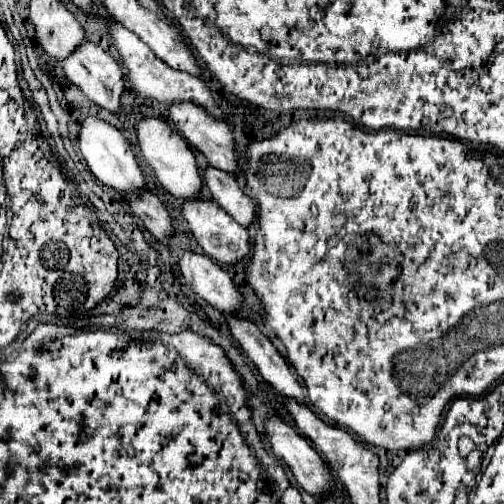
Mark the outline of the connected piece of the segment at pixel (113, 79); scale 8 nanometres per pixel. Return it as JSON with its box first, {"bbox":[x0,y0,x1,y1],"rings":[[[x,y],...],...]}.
{"bbox":[62,40,124,112],"rings":[[[84,40],[70,56],[66,56],[62,60],[62,68],[66,72],[66,78],[78,86],[92,102],[96,102],[98,106],[118,112],[120,108],[120,94],[124,90],[124,74],[118,66],[118,62],[106,52],[102,50],[98,44],[92,44],[90,40]]]}

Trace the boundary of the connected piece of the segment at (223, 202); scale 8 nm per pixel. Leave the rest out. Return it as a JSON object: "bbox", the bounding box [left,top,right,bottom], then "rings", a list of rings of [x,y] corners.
{"bbox":[204,166,254,226],"rings":[[[206,166],[204,170],[204,184],[212,192],[216,204],[220,204],[234,220],[242,226],[248,226],[254,218],[254,202],[242,192],[236,178],[224,170],[214,166]]]}

